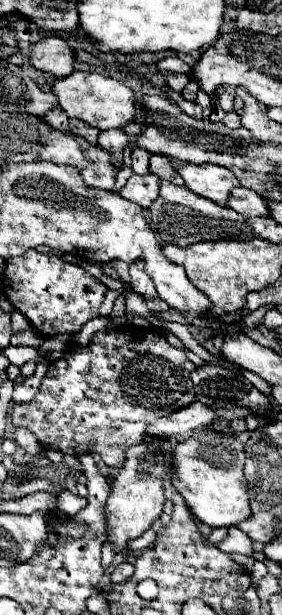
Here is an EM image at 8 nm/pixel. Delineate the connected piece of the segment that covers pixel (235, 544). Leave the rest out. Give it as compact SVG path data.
M231 527L227 539L225 539L223 543L219 543L217 547L219 547L221 551L225 551L225 553L237 551L237 553L243 553L243 555L247 555L247 557L253 557L253 555L255 555L253 541L247 539L247 535L245 535L239 527Z

